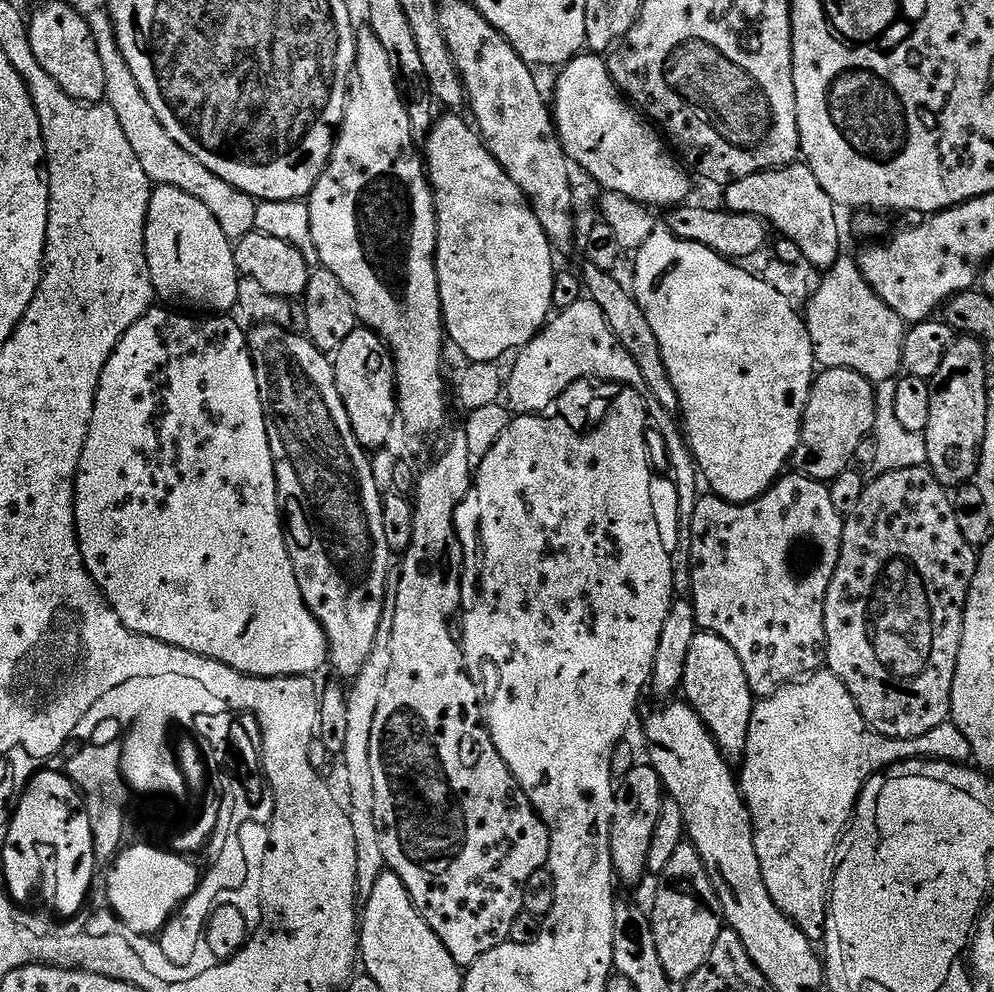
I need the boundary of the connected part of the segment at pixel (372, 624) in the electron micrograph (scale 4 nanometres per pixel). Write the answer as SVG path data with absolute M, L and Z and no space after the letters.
M260 322L255 325L256 329L253 332L249 331L247 333L248 338L248 353L252 356L252 361L254 362L254 366L256 367L256 377L258 378L258 386L260 387L260 397L262 398L262 402L266 405L266 415L268 417L268 437L270 438L270 450L272 451L273 458L276 459L276 487L280 494L280 507L282 509L283 519L286 521L286 535L288 538L288 553L290 554L290 558L292 559L292 565L294 566L294 574L298 578L298 586L302 590L302 598L306 602L306 606L309 610L311 610L315 615L316 619L319 620L320 624L324 628L324 633L326 634L326 638L328 639L328 658L330 661L330 668L333 668L334 671L337 672L340 676L348 676L348 678L355 678L362 668L366 664L366 660L370 656L371 650L374 648L375 639L378 637L379 624L382 623L386 618L386 608L384 612L384 599L389 599L390 596L390 580L388 584L388 567L392 564L392 552L388 549L388 528L384 525L384 500L382 499L382 495L380 494L378 488L375 486L374 474L372 473L372 461L370 459L369 453L364 449L363 446L358 442L358 438L354 434L354 430L350 426L350 418L346 414L346 406L342 402L342 398L338 394L338 390L336 389L336 370L333 364L333 361L329 359L325 353L320 352L319 350L312 345L311 340L308 339L307 335L301 334L299 331L296 332L287 332L289 329L287 327L273 324L271 322Z

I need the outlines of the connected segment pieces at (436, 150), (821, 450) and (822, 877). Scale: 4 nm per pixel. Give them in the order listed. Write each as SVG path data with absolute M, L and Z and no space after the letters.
M446 114L435 121L432 130L426 137L428 152L426 148L426 175L431 183L432 191L436 198L436 273L438 274L438 286L440 287L440 309L444 312L444 326L446 336L465 352L471 363L481 364L482 362L496 362L507 352L515 353L525 348L535 336L540 333L541 328L548 323L550 313L553 311L552 295L557 266L552 265L553 241L549 240L544 233L544 227L538 222L538 218L532 213L532 206L528 203L528 197L515 182L506 174L506 170L493 158L492 152L484 143L479 131L471 123L463 120L460 114Z
M825 368L812 381L812 393L804 411L804 425L800 431L800 445L796 447L790 461L791 467L799 475L808 476L811 480L831 482L834 477L849 471L856 459L856 451L861 442L873 435L876 420L876 389L873 381L860 372L849 368Z
M830 670L817 671L811 678L788 684L779 688L773 696L755 701L748 746L742 757L744 769L739 769L738 783L752 816L754 850L758 850L766 890L770 890L770 896L782 914L789 916L809 940L819 942L824 936L824 927L829 927L837 848L849 828L864 787L873 776L904 760L935 759L961 766L972 760L970 742L956 724L945 722L918 738L892 740L868 726L850 690Z

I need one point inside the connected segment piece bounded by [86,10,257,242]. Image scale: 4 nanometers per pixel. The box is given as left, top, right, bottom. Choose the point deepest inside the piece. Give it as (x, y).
(165, 162)

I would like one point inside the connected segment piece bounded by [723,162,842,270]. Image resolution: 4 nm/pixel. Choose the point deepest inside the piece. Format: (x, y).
(790, 198)

